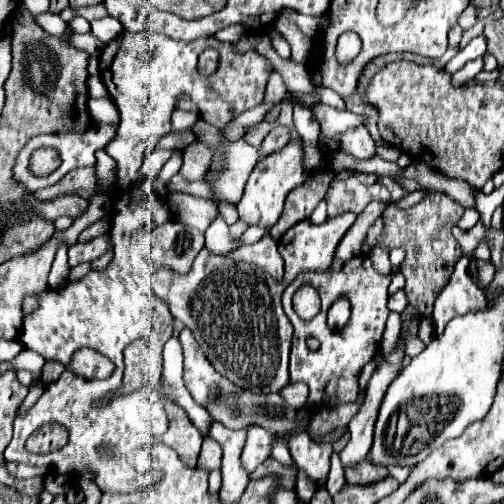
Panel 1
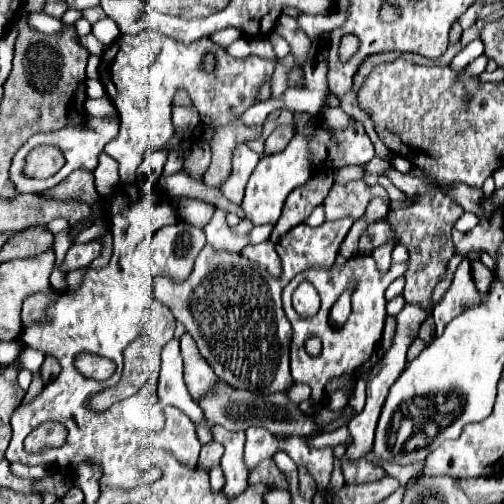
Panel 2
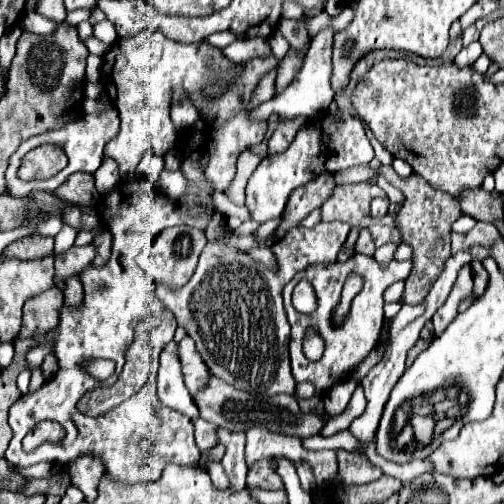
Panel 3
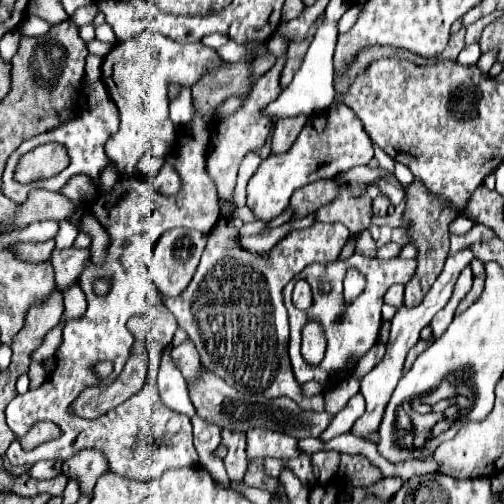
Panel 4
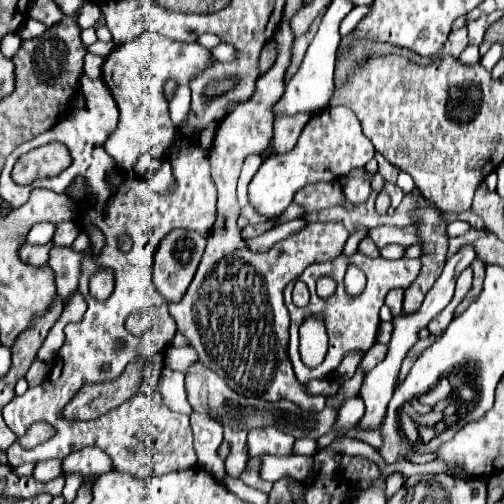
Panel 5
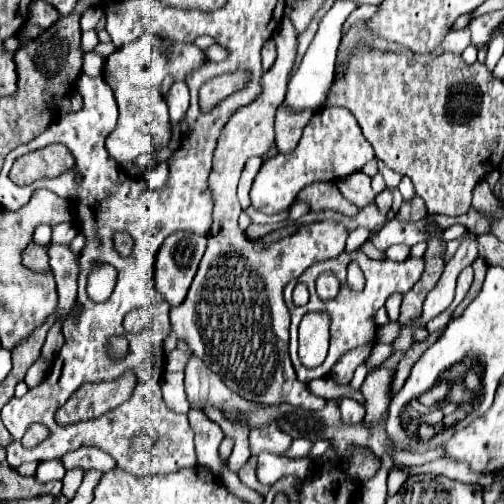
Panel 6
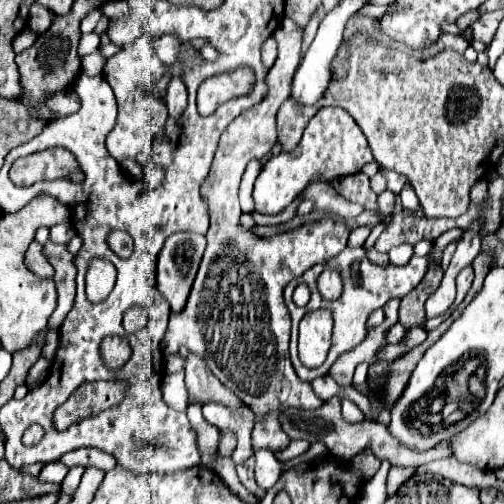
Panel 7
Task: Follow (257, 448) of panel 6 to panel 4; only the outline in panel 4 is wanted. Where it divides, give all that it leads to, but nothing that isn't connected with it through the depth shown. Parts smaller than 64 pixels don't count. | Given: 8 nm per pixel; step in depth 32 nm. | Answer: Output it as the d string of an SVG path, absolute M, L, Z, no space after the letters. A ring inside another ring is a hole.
M252 428L246 432L246 436L248 436L248 446L246 446L248 462L256 458L270 458L270 456L272 458L298 458L306 454L300 450L296 438L278 434L270 428Z

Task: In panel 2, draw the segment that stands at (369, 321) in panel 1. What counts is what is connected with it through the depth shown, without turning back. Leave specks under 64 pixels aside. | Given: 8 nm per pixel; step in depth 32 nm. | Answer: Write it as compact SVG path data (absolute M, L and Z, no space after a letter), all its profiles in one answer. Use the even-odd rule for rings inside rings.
M358 254L342 266L332 266L328 270L302 272L302 280L308 280L318 290L318 294L322 298L322 306L316 316L302 320L302 318L298 318L298 314L294 312L294 308L290 304L290 314L286 314L294 328L294 336L292 336L292 344L290 344L290 372L292 372L294 382L304 382L312 388L310 398L316 404L324 404L332 396L332 392L336 392L338 388L348 390L348 398L354 398L356 372L362 368L362 364L366 364L370 360L370 356L376 352L376 348L380 346L380 340L382 340L386 314L382 312L380 304L384 300L380 300L380 298L384 296L384 292L392 284L392 280L402 274L402 270L406 270L406 264L392 264L390 272L380 274L372 256ZM348 286L354 286L352 314L342 328L330 328L328 312L330 312L332 304L338 300L338 296ZM310 336L316 336L322 340L322 352L318 356L310 356L304 348L304 340Z

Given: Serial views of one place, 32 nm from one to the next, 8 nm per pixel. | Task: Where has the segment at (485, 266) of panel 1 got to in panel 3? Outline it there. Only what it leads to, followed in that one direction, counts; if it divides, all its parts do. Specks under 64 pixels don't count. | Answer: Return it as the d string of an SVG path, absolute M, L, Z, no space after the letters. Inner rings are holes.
M472 260L470 266L472 266L472 274L474 274L474 294L476 294L476 296L482 296L482 294L486 292L486 286L488 286L490 276L488 276L488 272L482 268L482 262Z

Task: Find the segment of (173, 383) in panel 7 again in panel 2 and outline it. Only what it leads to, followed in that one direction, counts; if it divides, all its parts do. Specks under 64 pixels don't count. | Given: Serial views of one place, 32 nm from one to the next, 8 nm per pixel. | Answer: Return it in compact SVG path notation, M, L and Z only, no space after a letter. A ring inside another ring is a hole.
M172 338L164 350L162 350L162 370L158 380L158 396L162 404L172 404L186 412L186 416L194 424L202 424L204 412L200 412L200 404L192 400L184 380L182 380L182 356L180 356L180 344L176 338Z

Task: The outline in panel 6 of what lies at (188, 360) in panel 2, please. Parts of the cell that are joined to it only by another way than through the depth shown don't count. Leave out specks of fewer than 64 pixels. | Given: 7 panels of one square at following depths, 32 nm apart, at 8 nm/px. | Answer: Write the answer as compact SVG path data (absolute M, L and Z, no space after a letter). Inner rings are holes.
M180 348L168 352L168 356L166 356L166 370L172 370L172 372L180 370L180 372L184 372L184 368L186 368L186 364L188 364L188 360L192 356L194 354L190 350L180 350Z

